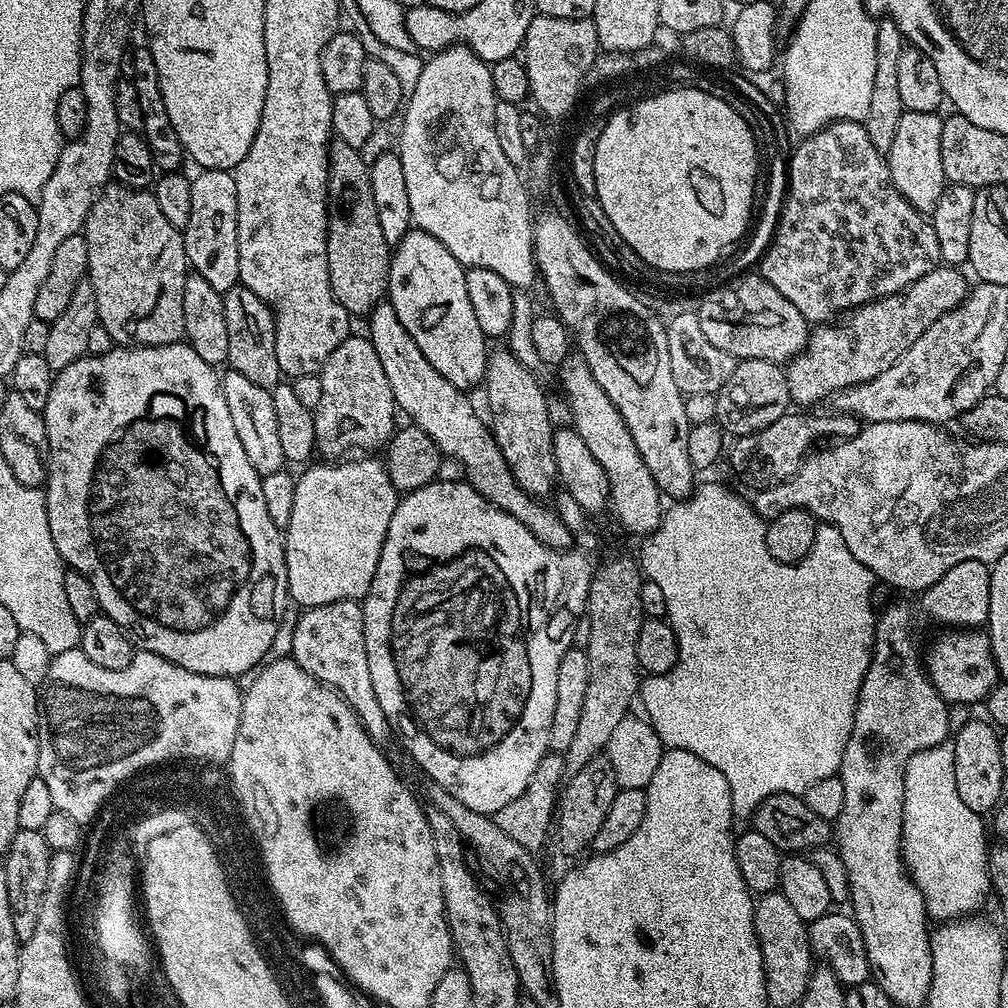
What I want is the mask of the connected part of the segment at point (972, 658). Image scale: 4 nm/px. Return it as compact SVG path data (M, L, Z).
M948 628L937 632L940 633L933 638L932 645L926 648L922 656L922 663L934 690L938 690L938 694L949 706L979 705L998 683L992 643L988 641L987 631Z

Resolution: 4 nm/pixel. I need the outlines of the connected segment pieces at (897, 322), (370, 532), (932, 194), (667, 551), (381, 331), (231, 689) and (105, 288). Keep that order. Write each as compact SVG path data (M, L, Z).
M937 266L909 288L854 308L835 322L813 327L808 345L786 364L792 404L816 404L850 386L876 380L882 370L890 370L942 314L954 310L967 298L970 283L960 272L963 271L956 266Z
M344 458L339 462L320 462L324 464L313 463L301 471L305 471L304 473L296 476L294 510L290 514L290 522L283 538L284 561L288 571L288 595L291 603L300 604L301 609L339 600L363 601L378 570L378 558L386 542L390 518L394 518L398 493L390 482L383 459L352 459L356 458Z
M905 111L898 122L898 131L894 133L894 146L886 154L890 178L898 186L898 194L910 202L920 212L931 214L942 198L946 186L942 170L942 126L943 119L936 112Z
M697 483L691 496L673 503L671 507L665 511L650 539L644 542L649 544L641 546L638 563L641 573L647 579L658 582L666 598L666 619L678 638L678 662L661 676L645 675L640 682L638 700L644 703L643 715L664 743L665 749L690 750L690 754L698 754L702 762L710 762L710 766L714 766L714 770L718 770L730 786L733 817L748 818L767 796L779 792L803 796L814 782L839 773L844 747L852 733L856 699L862 678L866 678L866 670L870 666L876 637L876 616L872 612L874 577L870 569L858 562L854 554L850 554L850 546L846 546L842 534L833 524L820 524L817 527L813 548L799 564L780 564L775 561L767 552L766 521L747 499L743 500L724 484Z
M387 302L377 304L368 313L366 323L368 323L367 338L374 346L378 359L382 362L382 371L390 382L390 390L396 399L397 409L403 415L405 412L411 423L426 430L426 434L430 434L430 438L434 438L434 442L440 447L440 451L445 457L454 459L461 465L467 483L471 484L475 492L485 496L495 508L501 508L503 512L508 512L514 518L518 518L518 522L522 522L522 526L531 530L534 538L538 538L538 542L542 542L544 547L561 550L573 547L574 532L572 536L571 530L567 528L569 525L566 523L565 517L559 511L556 511L557 513L549 512L546 507L539 505L541 503L535 497L527 496L520 489L514 474L508 468L506 458L502 458L502 450L498 450L496 439L492 437L491 427L485 421L484 424L480 421L475 406L464 397L467 395L450 382L446 382L446 378L442 378L442 374L438 374L438 370L434 370L434 366L430 366L430 362L426 362L426 354L422 354L422 350L418 350L418 342L414 342L414 338L410 338L410 334L406 334L406 326L402 326L402 322L398 322L398 314L394 314L394 306Z
M79 646L58 652L53 655L50 662L50 670L46 670L46 678L38 686L38 699L40 701L40 753L38 754L38 774L46 782L50 789L50 798L54 798L56 811L70 814L81 826L87 825L87 820L94 821L98 813L105 807L104 799L115 789L121 787L121 777L127 776L133 768L138 768L148 761L164 759L165 756L206 756L213 760L223 760L226 764L232 753L234 738L238 734L238 722L242 718L242 688L239 688L237 681L231 676L207 676L206 674L194 674L172 664L166 658L162 658L153 652L143 650L137 651L132 657L130 666L126 670L105 670L103 666L97 666L95 662L90 662L86 654Z
M115 182L109 183L108 187L100 193L94 202L90 214L86 218L82 229L84 241L88 244L88 275L94 286L94 294L98 298L98 323L106 326L113 345L131 346L133 348L153 348L154 346L166 346L178 344L184 340L184 315L182 314L182 290L186 286L186 278L190 271L188 255L184 249L184 238L181 229L170 226L159 208L155 195L151 191L139 188L125 188L124 185Z

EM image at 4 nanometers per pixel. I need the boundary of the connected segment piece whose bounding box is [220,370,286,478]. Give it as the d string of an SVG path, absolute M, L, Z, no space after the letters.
M231 370L223 373L220 389L226 398L226 406L230 406L230 419L234 422L234 430L242 442L242 450L246 450L246 458L250 466L254 466L260 477L266 477L285 467L282 445L278 435L278 421L274 415L272 393L267 388L249 382L243 374Z

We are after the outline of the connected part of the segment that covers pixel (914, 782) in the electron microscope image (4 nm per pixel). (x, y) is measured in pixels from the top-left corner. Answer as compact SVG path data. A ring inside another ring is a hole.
M945 742L922 750L910 758L904 775L904 818L905 821L920 820L917 828L905 827L904 830L904 862L908 875L918 886L924 899L929 917L936 922L947 922L971 917L984 904L984 895L990 892L988 874L988 853L990 843L984 837L986 824L981 813L970 810L966 802L958 794L958 786L952 783L952 759L954 750L951 743Z

